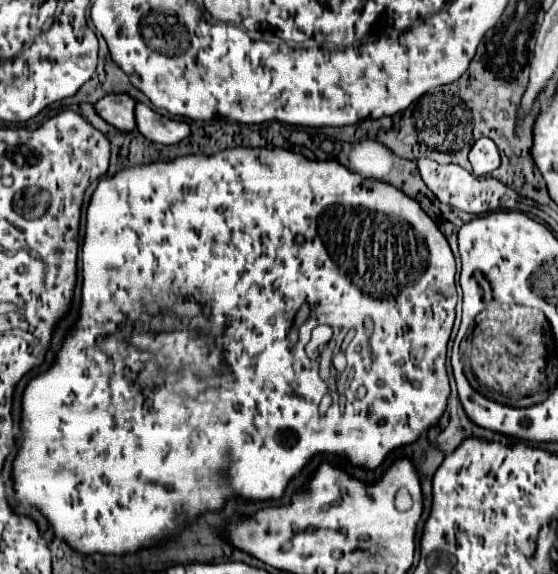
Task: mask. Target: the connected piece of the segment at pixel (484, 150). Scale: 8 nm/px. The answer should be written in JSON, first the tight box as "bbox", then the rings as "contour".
{"bbox":[470,137,500,175],"contour":[[[482,137],[470,149],[470,163],[474,175],[490,175],[494,169],[500,167],[500,153],[492,139]]]}

